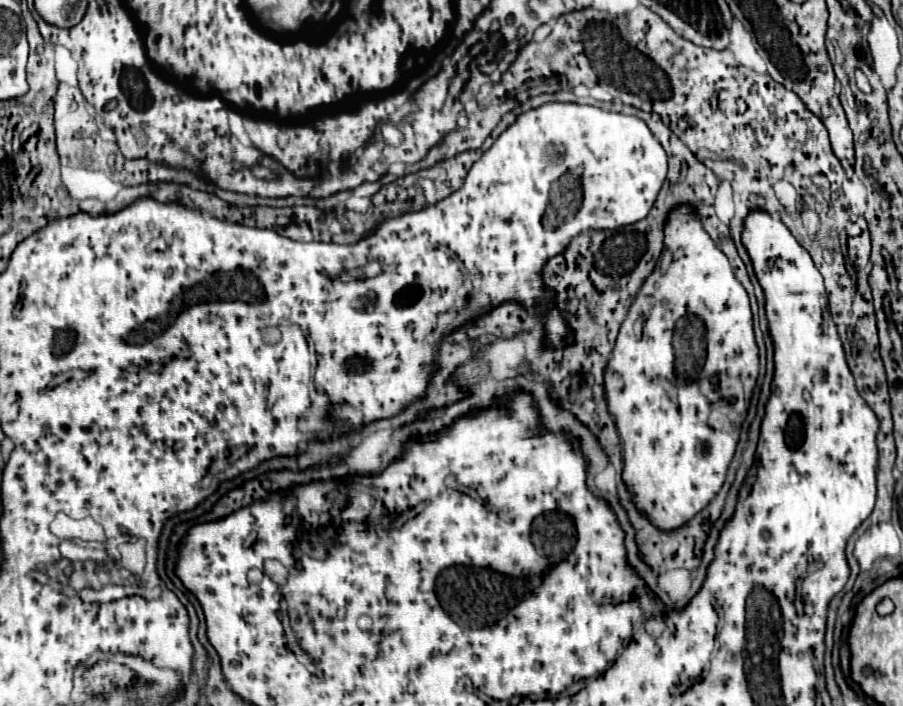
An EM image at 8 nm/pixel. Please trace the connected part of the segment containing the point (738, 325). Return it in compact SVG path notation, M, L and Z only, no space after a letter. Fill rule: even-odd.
M673 207L673 211L667 213L667 219L665 219L665 253L661 255L657 267L653 269L653 273L649 275L649 279L645 279L645 283L641 285L641 293L637 295L637 299L633 301L629 313L623 321L623 325L620 326L618 336L615 342L615 349L613 349L613 355L609 359L609 365L607 365L607 371L605 371L605 395L607 395L607 405L609 405L609 413L613 415L615 419L615 425L617 425L617 431L619 431L619 437L621 437L621 443L623 443L623 461L625 461L625 467L623 467L623 479L627 483L627 487L633 491L633 501L637 503L637 507L653 521L653 525L657 525L659 529L675 529L679 525L683 525L685 521L689 521L695 513L699 513L703 507L707 507L707 503L715 497L715 493L721 489L723 481L725 481L725 473L727 473L727 467L733 459L733 453L735 453L735 447L737 447L737 437L739 437L739 431L715 431L713 427L707 425L707 417L709 417L709 409L705 405L705 397L701 395L699 391L699 383L705 381L701 379L701 371L709 371L707 381L711 385L717 387L717 383L713 383L713 371L725 371L729 377L739 377L745 391L751 391L755 387L755 381L757 381L757 375L759 375L759 351L757 351L757 345L755 345L755 335L753 335L753 315L751 315L751 307L749 307L749 297L747 297L747 291L743 289L743 285L735 279L735 273L727 261L727 257L717 249L717 245L713 243L713 239L709 239L709 233L705 231L701 219L697 219L697 209L695 207ZM705 327L709 331L709 347L707 347L707 361L705 361ZM689 369L689 381L691 383L685 383L683 387L679 387L679 373L681 371L687 371Z

